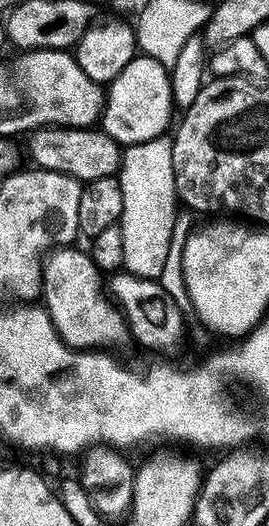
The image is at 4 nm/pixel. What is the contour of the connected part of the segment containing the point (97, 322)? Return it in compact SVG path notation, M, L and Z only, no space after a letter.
M79 246L56 248L44 259L41 300L59 337L70 348L103 350L111 346L107 344L128 343L127 321L118 307L104 295L105 284L102 279L99 281L99 277L100 268Z

